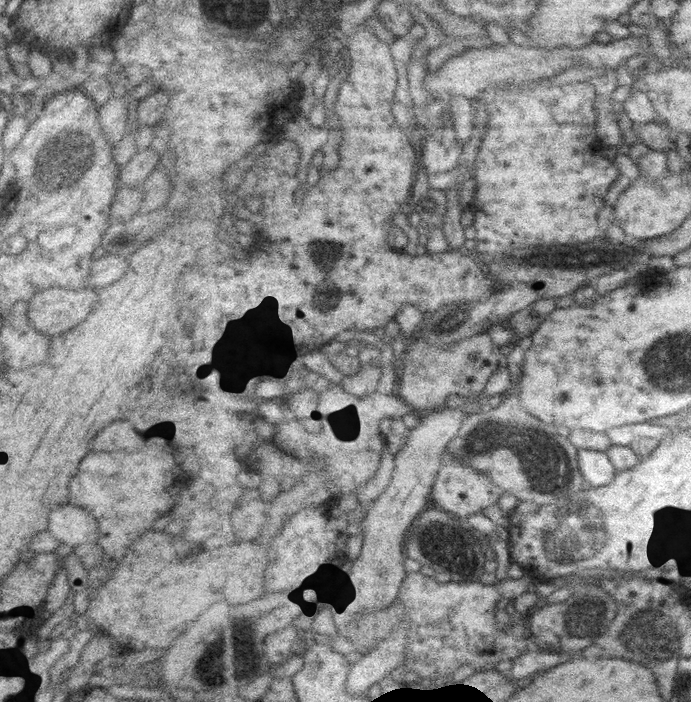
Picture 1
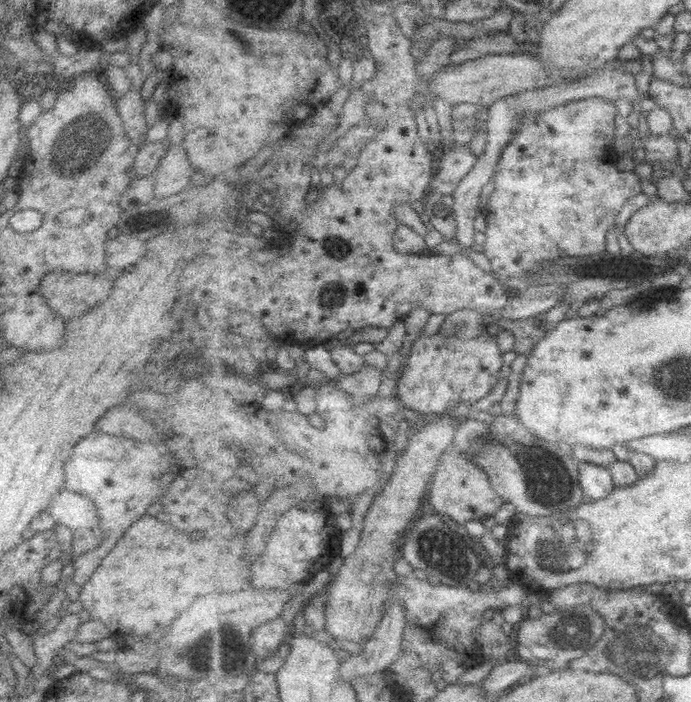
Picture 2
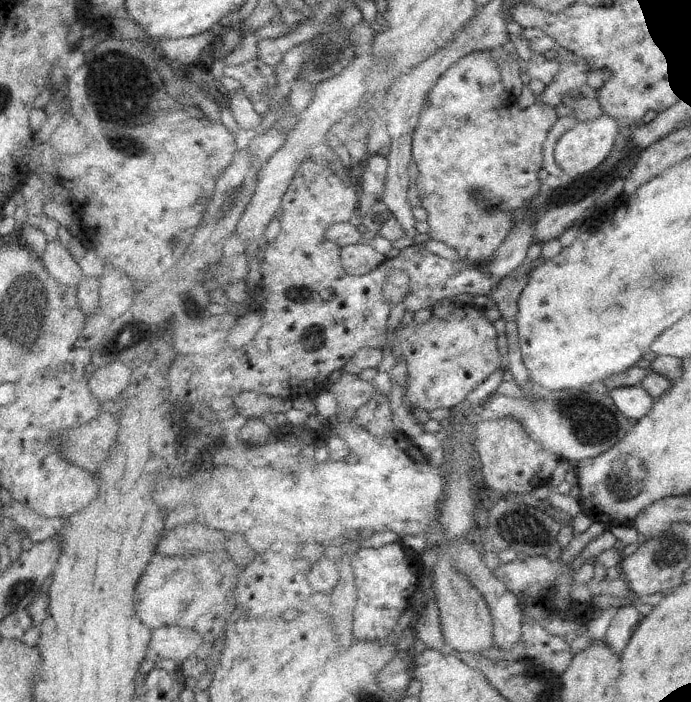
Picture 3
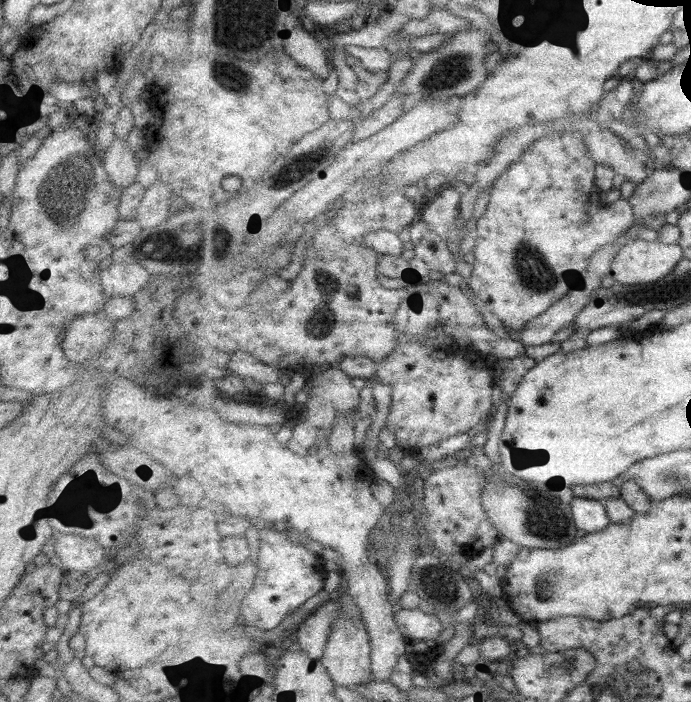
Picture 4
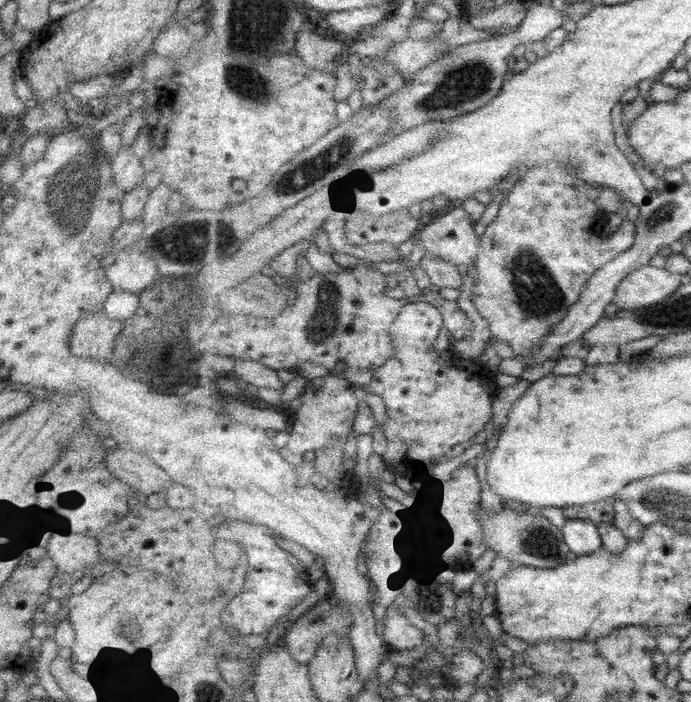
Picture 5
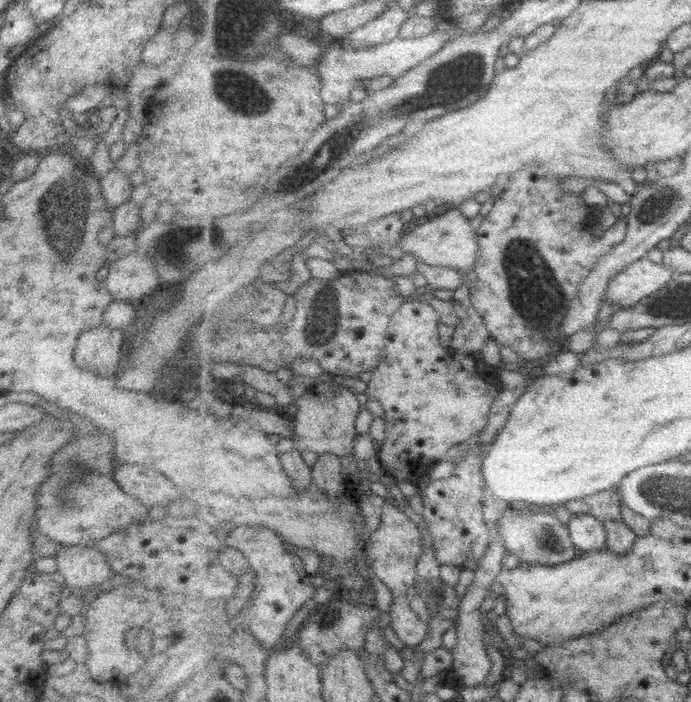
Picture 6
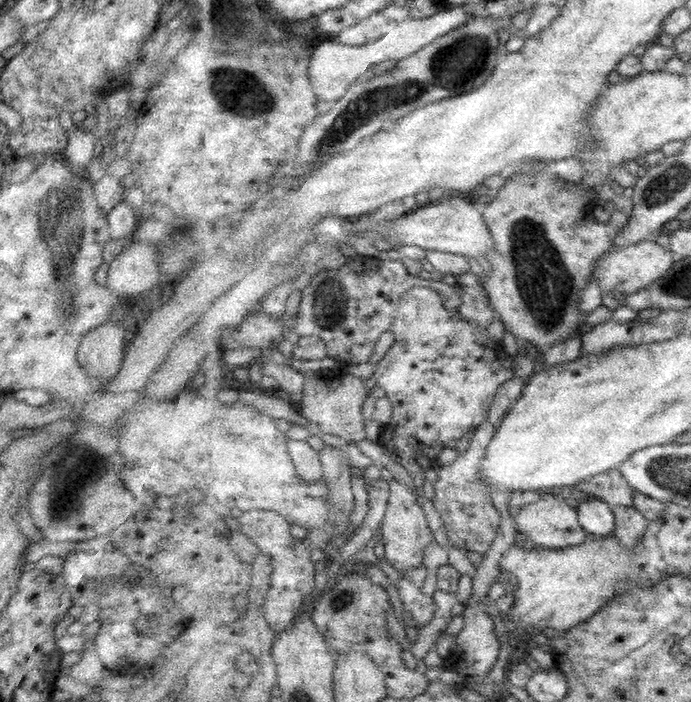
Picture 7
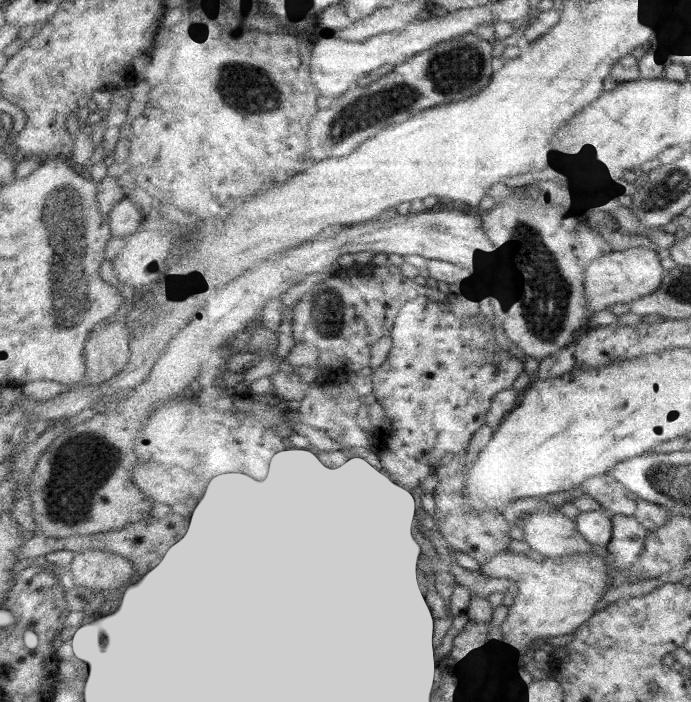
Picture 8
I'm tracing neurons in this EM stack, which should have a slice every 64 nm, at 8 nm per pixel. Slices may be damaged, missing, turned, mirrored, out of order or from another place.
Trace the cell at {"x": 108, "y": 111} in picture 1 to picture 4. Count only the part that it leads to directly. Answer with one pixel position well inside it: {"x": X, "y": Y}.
{"x": 120, "y": 163}

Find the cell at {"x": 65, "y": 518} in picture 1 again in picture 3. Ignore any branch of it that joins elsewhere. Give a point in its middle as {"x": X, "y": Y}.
{"x": 175, "y": 642}

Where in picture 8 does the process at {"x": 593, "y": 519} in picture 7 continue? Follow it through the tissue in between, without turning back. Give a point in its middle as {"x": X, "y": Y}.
{"x": 599, "y": 527}

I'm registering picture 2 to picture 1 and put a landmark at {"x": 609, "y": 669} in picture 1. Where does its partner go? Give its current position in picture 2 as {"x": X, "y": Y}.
{"x": 594, "y": 681}

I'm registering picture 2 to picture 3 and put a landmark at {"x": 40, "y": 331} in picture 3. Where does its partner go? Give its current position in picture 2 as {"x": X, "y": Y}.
{"x": 85, "y": 175}

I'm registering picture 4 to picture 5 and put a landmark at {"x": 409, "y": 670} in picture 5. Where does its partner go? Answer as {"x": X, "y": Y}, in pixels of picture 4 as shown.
{"x": 425, "y": 658}

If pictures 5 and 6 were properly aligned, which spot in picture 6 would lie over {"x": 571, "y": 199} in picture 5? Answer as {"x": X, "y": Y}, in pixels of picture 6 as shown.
{"x": 564, "y": 193}

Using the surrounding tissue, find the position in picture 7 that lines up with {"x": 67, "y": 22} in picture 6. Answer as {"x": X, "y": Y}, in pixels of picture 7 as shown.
{"x": 61, "y": 22}

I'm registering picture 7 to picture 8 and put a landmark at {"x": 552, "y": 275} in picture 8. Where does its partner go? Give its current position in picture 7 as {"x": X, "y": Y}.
{"x": 556, "y": 269}

